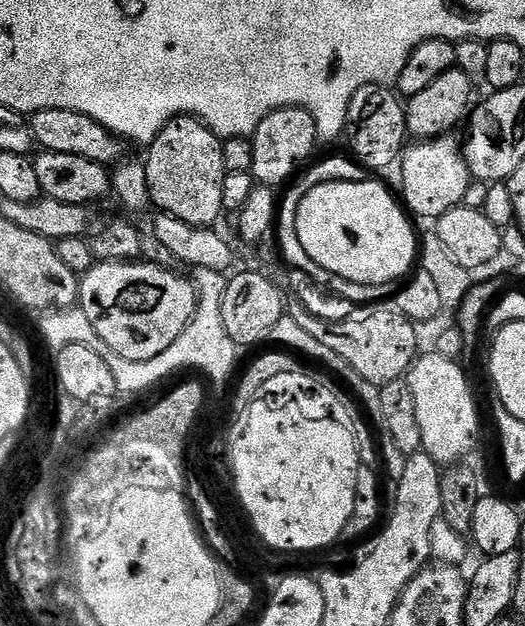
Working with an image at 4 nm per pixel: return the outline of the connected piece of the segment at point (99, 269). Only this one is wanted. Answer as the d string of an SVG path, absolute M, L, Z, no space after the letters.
M126 260L95 262L81 276L78 307L93 322L93 330L101 334L105 346L121 358L145 362L157 358L161 350L169 350L193 318L197 293L190 279L178 276L159 264L143 264Z

